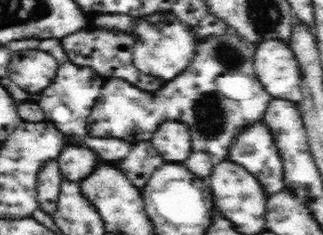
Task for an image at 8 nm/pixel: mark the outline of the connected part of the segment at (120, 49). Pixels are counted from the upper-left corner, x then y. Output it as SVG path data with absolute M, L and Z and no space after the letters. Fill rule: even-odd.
M94 27L94 29L82 29L74 35L68 35L64 39L60 39L60 45L68 57L70 63L78 65L78 67L90 67L94 69L98 75L102 77L120 77L126 79L128 83L132 83L134 87L142 89L142 91L158 91L164 85L146 85L146 75L142 73L142 81L140 81L140 73L136 71L136 67L132 65L132 45L134 45L134 37L130 33L124 31L106 31L104 27Z

